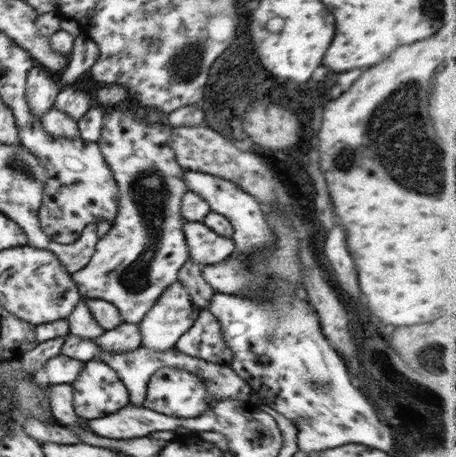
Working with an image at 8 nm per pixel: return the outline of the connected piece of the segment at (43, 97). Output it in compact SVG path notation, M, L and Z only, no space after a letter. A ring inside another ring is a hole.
M33 66L28 71L24 92L29 113L35 117L42 117L54 105L57 94L63 87L58 75L42 66Z

